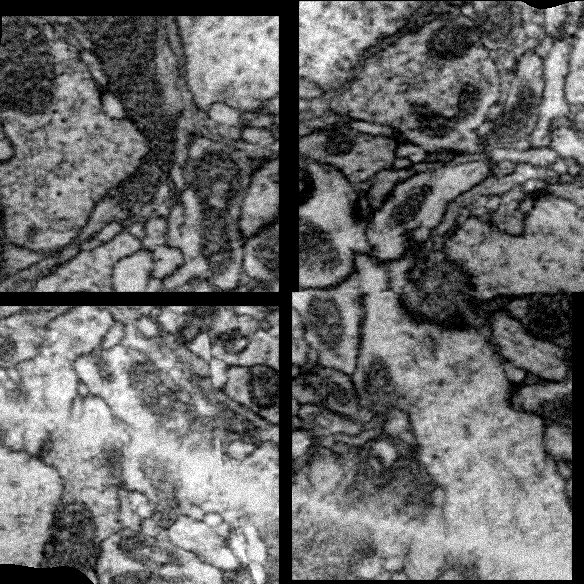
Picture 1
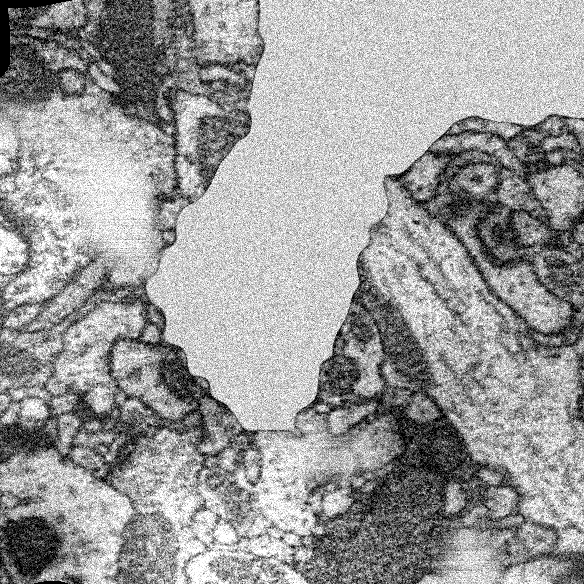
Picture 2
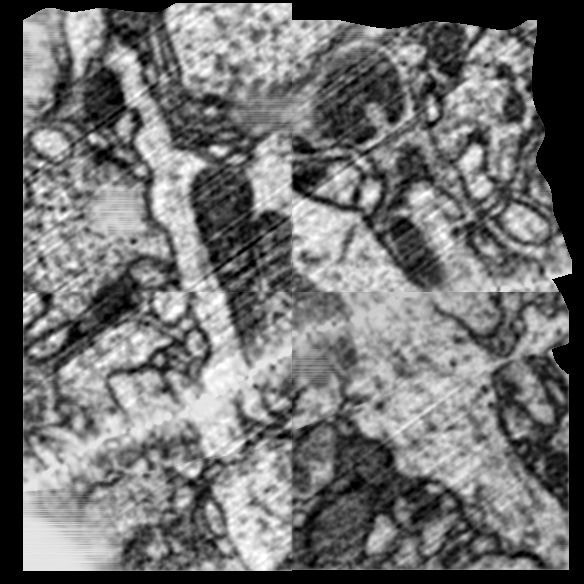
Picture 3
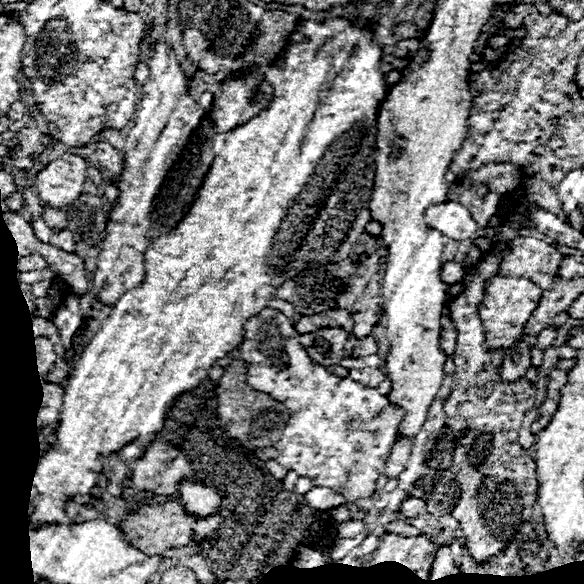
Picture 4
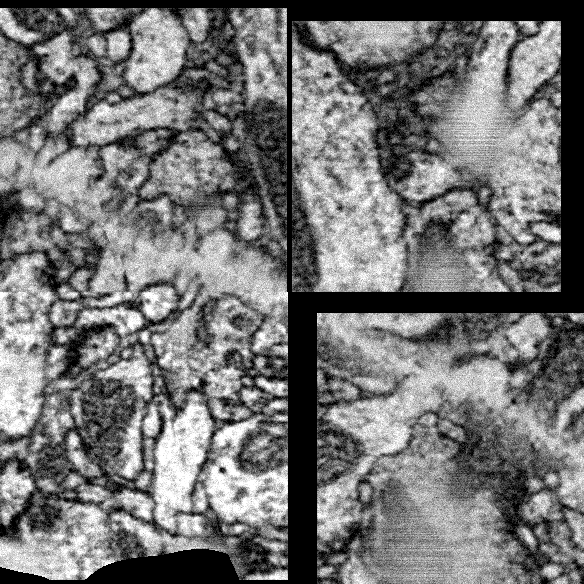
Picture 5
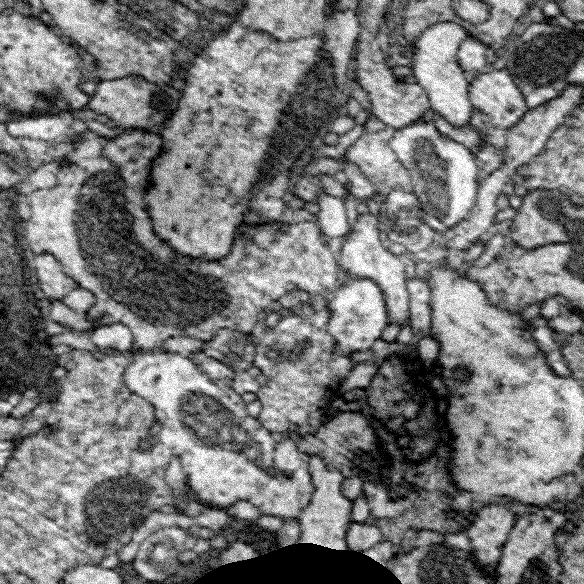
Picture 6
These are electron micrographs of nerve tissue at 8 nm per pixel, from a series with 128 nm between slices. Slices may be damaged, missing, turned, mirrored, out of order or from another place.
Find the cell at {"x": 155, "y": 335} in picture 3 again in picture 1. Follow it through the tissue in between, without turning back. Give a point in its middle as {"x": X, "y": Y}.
{"x": 47, "y": 387}

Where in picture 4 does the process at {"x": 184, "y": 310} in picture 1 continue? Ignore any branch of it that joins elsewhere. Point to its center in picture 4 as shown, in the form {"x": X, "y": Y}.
{"x": 452, "y": 274}

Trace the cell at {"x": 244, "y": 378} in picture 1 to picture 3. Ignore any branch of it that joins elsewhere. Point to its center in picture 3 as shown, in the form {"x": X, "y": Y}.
{"x": 283, "y": 387}

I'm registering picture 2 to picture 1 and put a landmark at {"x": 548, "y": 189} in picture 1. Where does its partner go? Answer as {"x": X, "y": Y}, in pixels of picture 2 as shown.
{"x": 539, "y": 154}

